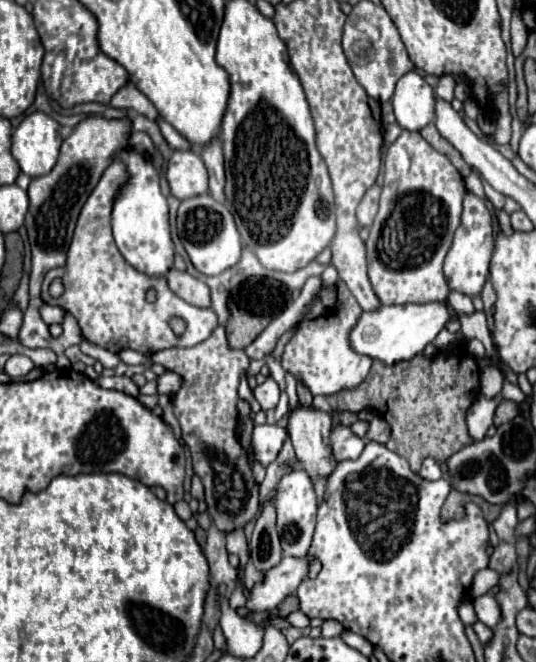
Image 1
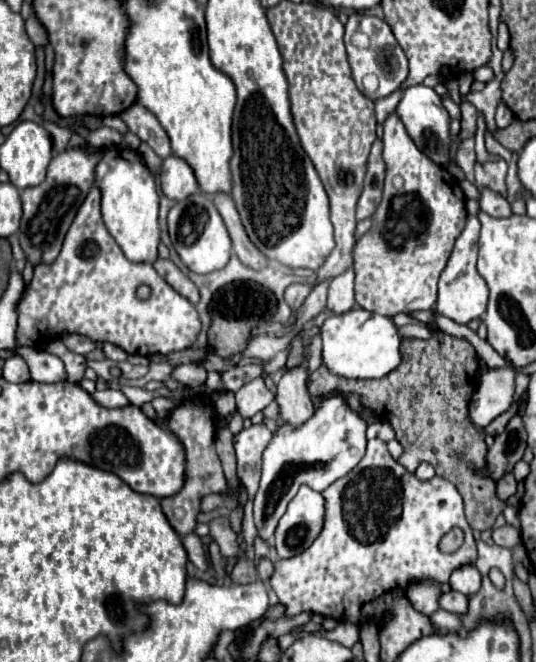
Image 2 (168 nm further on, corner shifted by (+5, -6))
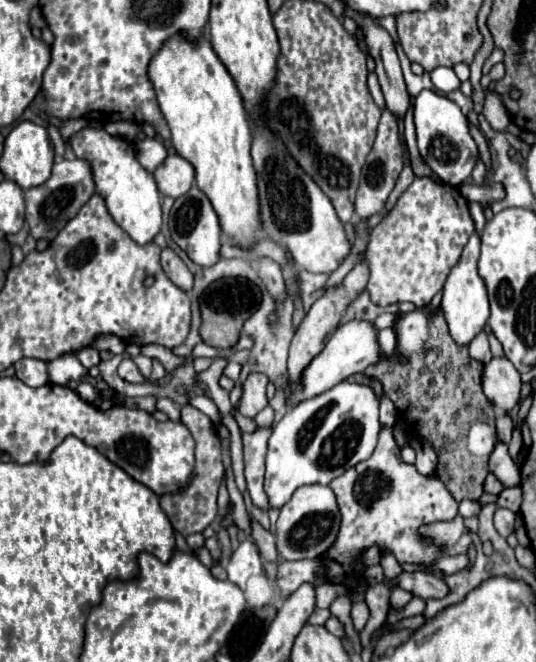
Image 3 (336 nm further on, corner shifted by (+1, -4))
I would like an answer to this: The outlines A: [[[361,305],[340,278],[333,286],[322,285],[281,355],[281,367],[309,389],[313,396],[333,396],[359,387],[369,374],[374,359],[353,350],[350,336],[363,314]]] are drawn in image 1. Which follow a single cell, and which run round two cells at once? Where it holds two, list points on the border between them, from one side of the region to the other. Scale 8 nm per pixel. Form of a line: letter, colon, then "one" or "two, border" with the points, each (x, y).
A: one

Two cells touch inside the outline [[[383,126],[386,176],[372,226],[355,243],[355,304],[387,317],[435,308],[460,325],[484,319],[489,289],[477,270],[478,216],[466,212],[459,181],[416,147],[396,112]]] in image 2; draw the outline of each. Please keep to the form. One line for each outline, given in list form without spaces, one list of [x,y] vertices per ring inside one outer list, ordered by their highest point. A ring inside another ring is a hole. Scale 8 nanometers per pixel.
[[[396,112],[384,120],[383,126],[381,141],[386,164],[383,193],[370,230],[355,243],[352,268],[355,271],[355,304],[371,313],[391,317],[397,313],[410,314],[435,308],[440,274],[448,264],[456,239],[464,231],[469,214],[465,205],[467,198],[459,181],[447,168],[433,163],[416,147]]]
[[[469,215],[464,231],[455,241],[448,264],[440,274],[437,286],[435,309],[453,322],[467,326],[474,319],[484,319],[489,301],[489,289],[484,278],[478,273],[477,258],[479,252],[479,235],[481,224],[478,216]]]

